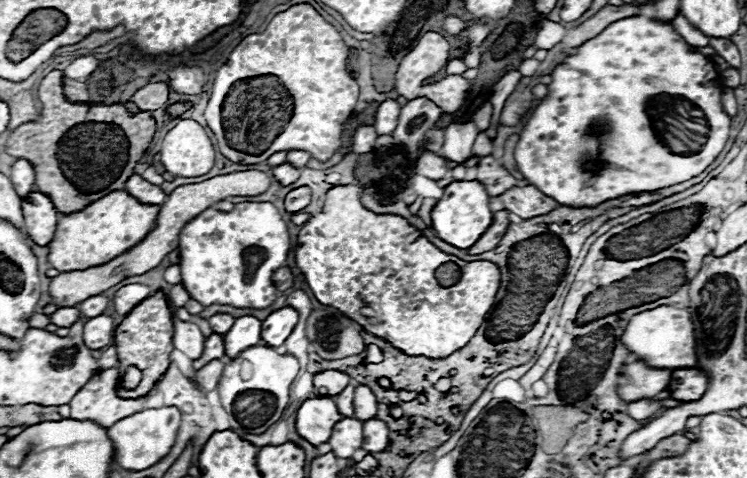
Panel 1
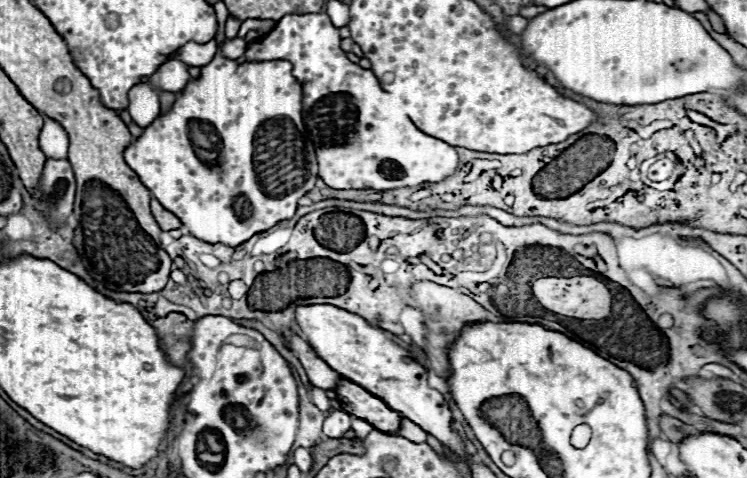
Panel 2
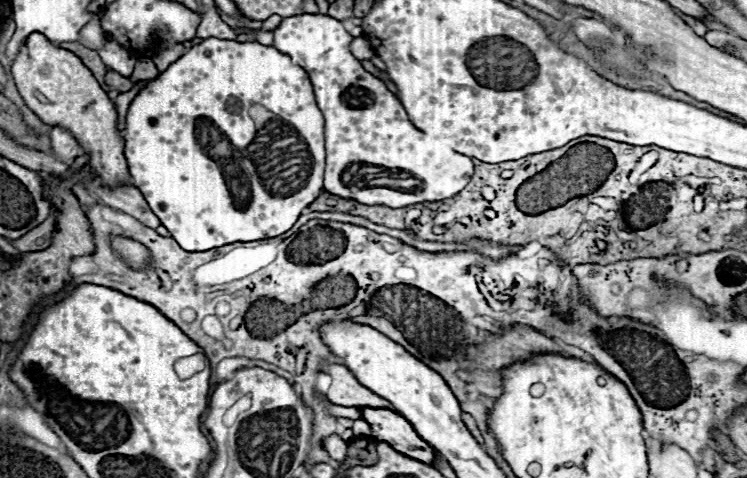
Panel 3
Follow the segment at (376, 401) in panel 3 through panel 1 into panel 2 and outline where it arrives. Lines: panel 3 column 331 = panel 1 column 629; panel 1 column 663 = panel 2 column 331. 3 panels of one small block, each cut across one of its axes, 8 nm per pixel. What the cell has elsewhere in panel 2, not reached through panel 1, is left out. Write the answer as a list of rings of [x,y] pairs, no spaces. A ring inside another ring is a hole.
[[[290,336],[286,340],[286,346],[298,356],[310,382],[316,388],[336,390],[336,384],[342,376],[338,372],[332,372],[332,368],[328,368],[328,364],[324,364],[324,360],[320,360],[320,356],[316,356],[316,352],[312,352],[312,348],[300,336]]]

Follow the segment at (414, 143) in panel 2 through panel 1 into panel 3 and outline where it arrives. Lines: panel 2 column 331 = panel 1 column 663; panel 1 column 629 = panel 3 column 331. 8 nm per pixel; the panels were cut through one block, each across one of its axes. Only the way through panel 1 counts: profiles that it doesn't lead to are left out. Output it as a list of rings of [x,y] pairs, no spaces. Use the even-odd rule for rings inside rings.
[[[304,14],[304,16],[290,16],[284,18],[282,24],[274,30],[274,48],[280,52],[292,56],[292,60],[302,66],[312,80],[314,94],[318,108],[322,110],[326,118],[326,176],[324,176],[324,190],[344,198],[344,200],[356,200],[366,206],[388,206],[388,208],[406,208],[412,204],[422,204],[422,202],[438,202],[456,196],[462,192],[468,182],[474,176],[474,164],[472,158],[460,156],[458,152],[452,152],[450,148],[440,148],[432,146],[430,140],[420,132],[406,116],[406,110],[402,108],[400,100],[386,88],[386,84],[378,78],[374,78],[370,72],[366,72],[350,52],[350,42],[354,38],[344,30],[342,22],[330,16],[322,14]],[[354,162],[368,164],[368,166],[382,166],[386,170],[402,170],[410,172],[414,178],[422,180],[422,184],[412,190],[412,192],[402,192],[402,190],[392,190],[392,188],[346,188],[342,184],[342,172],[348,170]]]

